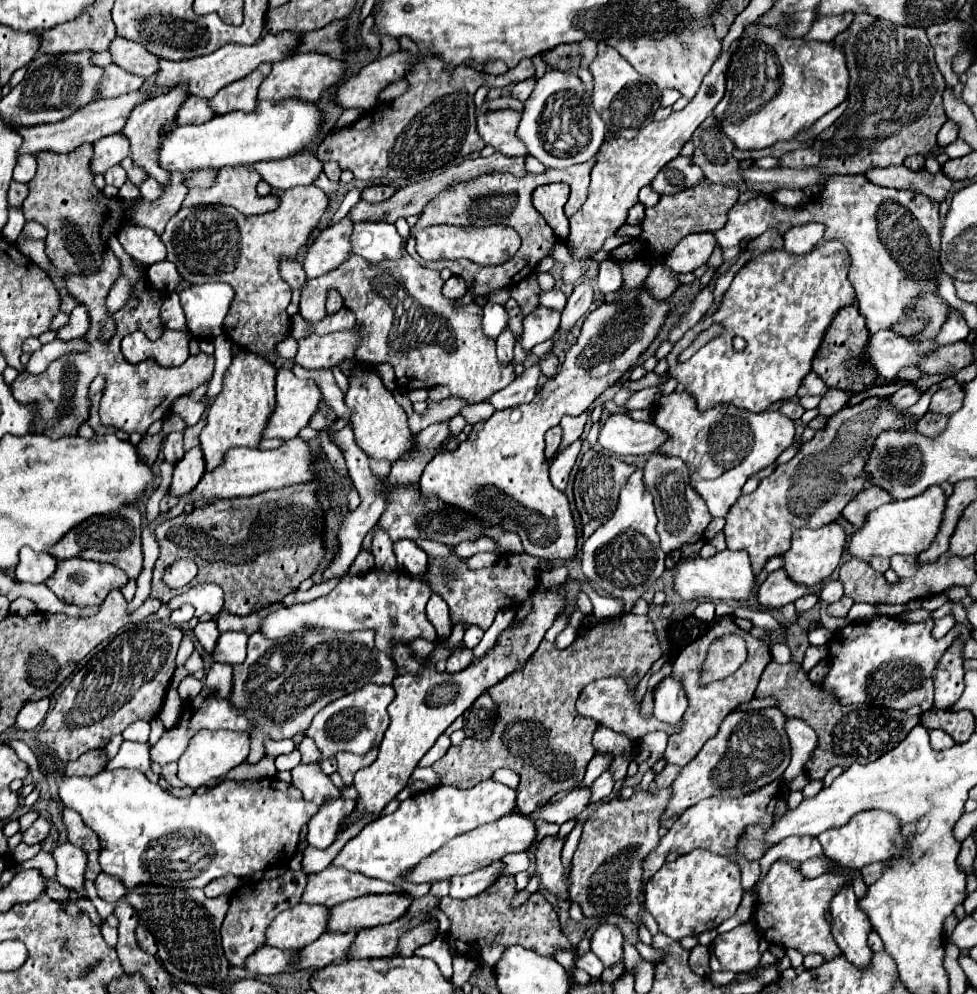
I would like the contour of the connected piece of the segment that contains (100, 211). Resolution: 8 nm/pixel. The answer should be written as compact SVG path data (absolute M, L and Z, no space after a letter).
M84 143L84 147L76 147L76 151L70 153L52 153L42 151L38 157L38 171L34 179L28 183L30 193L24 199L24 217L26 221L36 221L42 227L46 227L46 255L54 263L54 271L50 273L50 279L54 285L62 285L62 311L72 311L80 303L68 295L68 289L64 285L64 279L60 279L62 273L66 275L90 275L100 269L102 257L108 249L108 241L112 235L116 235L126 223L136 227L148 227L156 231L158 235L164 233L164 227L172 215L180 209L184 197L188 195L186 175L184 173L170 173L170 183L164 185L164 193L156 201L148 199L136 199L136 201L122 201L116 197L116 203L108 199L100 189L92 183L92 143Z

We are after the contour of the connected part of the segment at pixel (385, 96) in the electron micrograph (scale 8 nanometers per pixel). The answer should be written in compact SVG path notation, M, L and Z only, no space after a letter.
M400 79L398 83L394 83L394 85L386 87L386 89L378 95L378 99L380 99L380 101L392 101L392 99L400 97L406 89L408 89L408 81L406 81L406 79Z

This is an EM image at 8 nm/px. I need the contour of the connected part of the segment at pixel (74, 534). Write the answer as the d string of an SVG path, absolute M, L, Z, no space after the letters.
M122 507L116 513L108 515L94 515L92 519L86 519L78 527L74 527L60 543L56 543L48 553L56 557L58 561L72 559L72 557L82 557L82 559L92 559L100 563L112 563L120 567L128 577L136 579L142 571L142 549L140 549L140 511L138 507Z

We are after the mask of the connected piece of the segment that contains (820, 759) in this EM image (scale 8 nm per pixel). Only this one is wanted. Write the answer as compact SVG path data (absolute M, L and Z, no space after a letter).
M770 659L768 667L764 669L764 675L760 677L760 683L756 687L756 697L774 697L778 703L778 709L788 715L802 719L808 723L816 735L818 735L818 747L814 749L810 763L806 765L806 773L810 779L824 779L828 769L840 765L848 769L854 761L856 763L870 763L876 761L886 751L894 749L908 731L920 723L920 707L914 707L910 711L890 711L884 707L856 707L856 705L840 705L832 695L822 691L820 685L810 683L806 673L802 673L798 663L786 663L780 665L774 659Z

